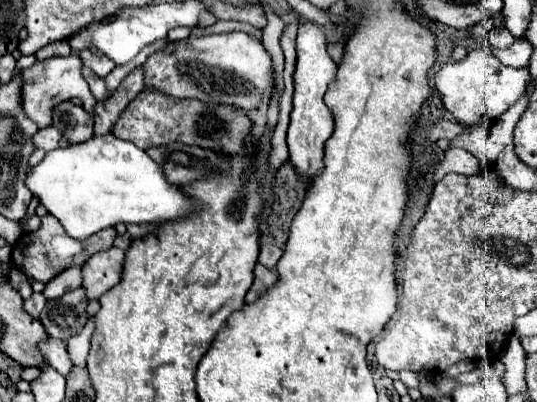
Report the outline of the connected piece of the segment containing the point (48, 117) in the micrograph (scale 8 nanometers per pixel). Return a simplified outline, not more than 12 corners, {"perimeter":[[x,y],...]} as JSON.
{"perimeter":[[78,55],[36,61],[24,69],[24,111],[38,127],[52,107],[82,99],[94,118],[97,101]]}

